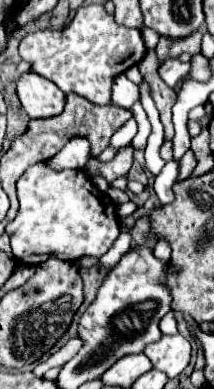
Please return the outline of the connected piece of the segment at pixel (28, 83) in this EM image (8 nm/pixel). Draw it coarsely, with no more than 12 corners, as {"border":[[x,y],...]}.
{"border":[[36,72],[18,78],[30,118],[64,110],[66,94]]}

